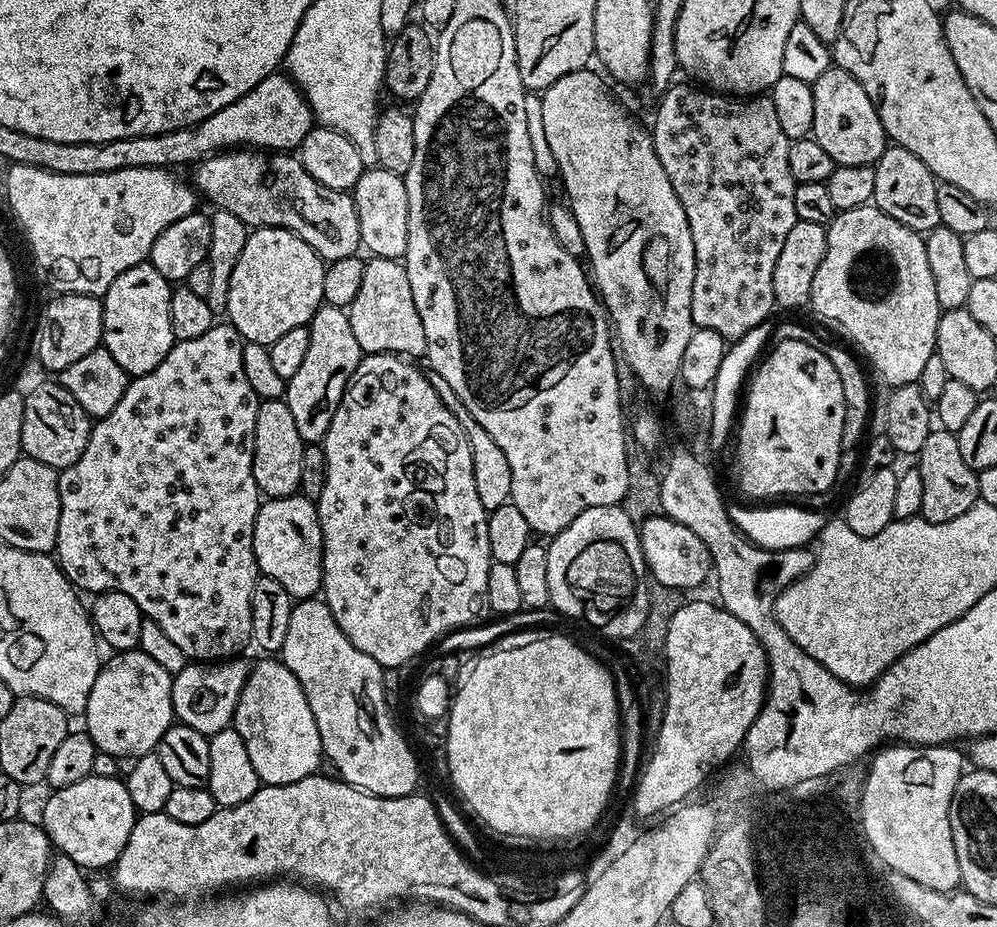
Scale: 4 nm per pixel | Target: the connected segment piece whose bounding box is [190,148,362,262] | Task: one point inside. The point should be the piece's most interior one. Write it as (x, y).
(266, 189)

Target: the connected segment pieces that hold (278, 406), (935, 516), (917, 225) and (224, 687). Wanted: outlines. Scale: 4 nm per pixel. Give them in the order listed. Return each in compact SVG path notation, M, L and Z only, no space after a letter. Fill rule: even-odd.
M287 399L260 400L258 418L254 418L252 473L261 494L268 498L291 496L299 489L305 447Z
M937 427L928 435L922 450L918 454L918 471L922 474L922 506L920 516L934 522L950 522L950 518L958 518L958 514L966 514L970 506L980 499L978 494L977 472L962 458L962 450L958 450L955 432L947 432Z
M889 146L885 148L882 158L877 160L874 174L874 194L876 207L881 208L890 218L902 222L902 226L915 232L927 234L940 224L938 198L936 197L937 179L932 171L910 150Z
M229 658L219 662L192 662L188 667L183 668L177 676L172 678L172 710L175 719L179 723L190 726L194 730L205 734L215 734L229 727L236 715L236 703L244 683L248 680L250 671L249 661L240 660L244 658Z

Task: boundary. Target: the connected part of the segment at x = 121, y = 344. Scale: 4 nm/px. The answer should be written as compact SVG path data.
M151 262L136 264L130 270L118 274L114 282L105 290L102 303L104 305L104 339L102 347L114 354L114 362L135 378L154 370L158 362L166 358L166 354L177 343L172 333L170 322L170 298L173 285L163 276Z

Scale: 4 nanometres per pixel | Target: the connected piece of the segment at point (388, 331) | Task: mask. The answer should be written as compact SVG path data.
M372 256L362 270L362 286L358 286L358 294L346 311L350 318L350 330L354 330L361 353L392 352L405 358L425 355L426 330L422 327L422 318L418 318L410 278L400 260Z

